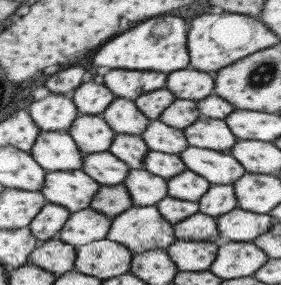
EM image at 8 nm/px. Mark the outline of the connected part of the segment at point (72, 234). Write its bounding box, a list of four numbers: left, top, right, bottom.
[56,208,111,248]

